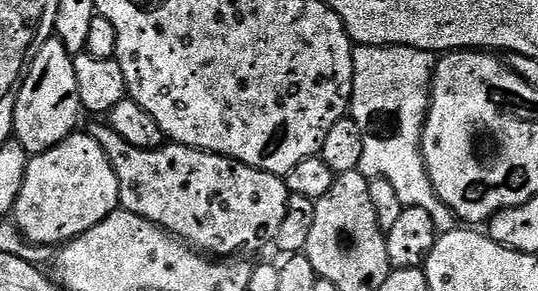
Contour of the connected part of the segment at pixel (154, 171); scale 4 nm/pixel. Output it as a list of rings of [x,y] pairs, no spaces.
[[[94,121],[88,127],[88,134],[94,138],[96,145],[100,145],[100,149],[104,149],[116,173],[121,210],[136,213],[157,227],[165,228],[179,240],[189,241],[207,256],[238,257],[241,251],[269,248],[276,233],[280,233],[280,224],[284,222],[284,213],[288,213],[291,196],[283,176],[264,173],[264,169],[252,169],[252,165],[213,155],[210,151],[181,147],[178,143],[167,142],[155,151],[136,149],[136,145],[128,145],[128,141],[124,141],[124,137],[120,137],[120,133],[116,133],[116,129],[112,129],[106,121]]]

